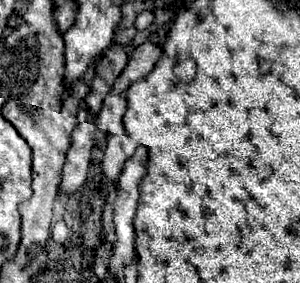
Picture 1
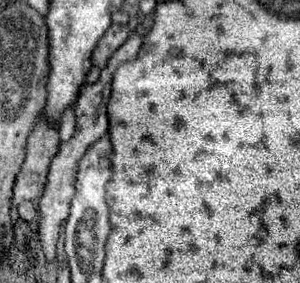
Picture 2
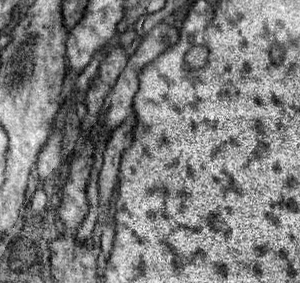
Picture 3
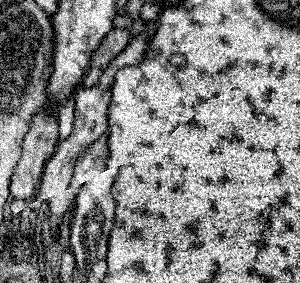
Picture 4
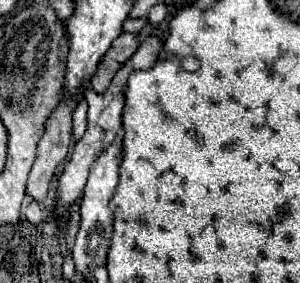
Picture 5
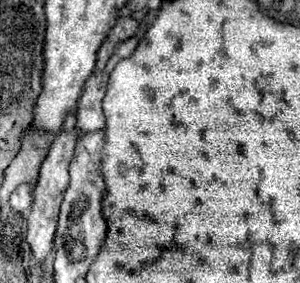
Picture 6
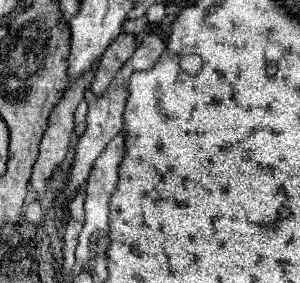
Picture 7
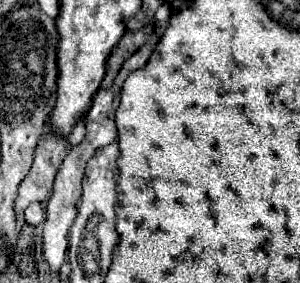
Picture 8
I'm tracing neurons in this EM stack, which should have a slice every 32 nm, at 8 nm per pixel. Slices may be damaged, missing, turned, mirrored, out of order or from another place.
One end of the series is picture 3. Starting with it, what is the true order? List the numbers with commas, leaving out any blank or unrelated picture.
3, 1, 7, 5, 4, 2, 8, 6

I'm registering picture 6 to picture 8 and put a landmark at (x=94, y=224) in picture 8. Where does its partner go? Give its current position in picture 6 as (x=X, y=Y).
(x=80, y=211)

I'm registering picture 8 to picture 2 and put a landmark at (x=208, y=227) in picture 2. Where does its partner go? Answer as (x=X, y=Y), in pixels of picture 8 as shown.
(x=214, y=237)

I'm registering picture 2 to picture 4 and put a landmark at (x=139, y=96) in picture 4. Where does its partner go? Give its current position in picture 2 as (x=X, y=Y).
(x=140, y=91)

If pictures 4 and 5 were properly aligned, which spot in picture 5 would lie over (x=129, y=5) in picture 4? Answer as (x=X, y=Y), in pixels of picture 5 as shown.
(x=139, y=8)

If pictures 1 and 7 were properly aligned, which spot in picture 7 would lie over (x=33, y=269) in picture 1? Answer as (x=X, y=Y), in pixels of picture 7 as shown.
(x=5, y=247)

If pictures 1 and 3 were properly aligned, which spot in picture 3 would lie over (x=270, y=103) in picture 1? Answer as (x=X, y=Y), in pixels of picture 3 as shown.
(x=278, y=94)

